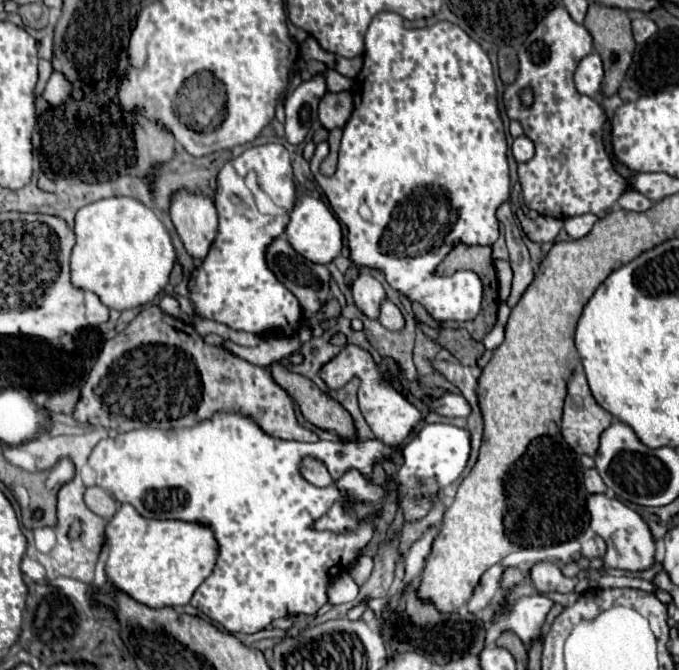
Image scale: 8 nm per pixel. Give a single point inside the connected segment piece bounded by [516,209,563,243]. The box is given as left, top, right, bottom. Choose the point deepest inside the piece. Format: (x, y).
(543, 229)

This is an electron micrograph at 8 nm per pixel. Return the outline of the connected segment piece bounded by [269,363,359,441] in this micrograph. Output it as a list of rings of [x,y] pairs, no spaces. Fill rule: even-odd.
[[[271,363],[269,369],[273,373],[273,379],[299,403],[301,413],[307,421],[311,421],[319,429],[335,431],[341,441],[359,439],[349,411],[327,393],[323,393],[311,379],[289,371],[281,363]]]

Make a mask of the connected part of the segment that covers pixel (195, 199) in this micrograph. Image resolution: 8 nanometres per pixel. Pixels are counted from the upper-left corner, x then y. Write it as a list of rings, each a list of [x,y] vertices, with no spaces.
[[[177,189],[171,195],[171,221],[193,259],[205,259],[217,231],[215,203],[187,189]]]

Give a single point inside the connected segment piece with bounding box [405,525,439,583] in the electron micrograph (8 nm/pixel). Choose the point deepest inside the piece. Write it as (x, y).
(420, 550)

